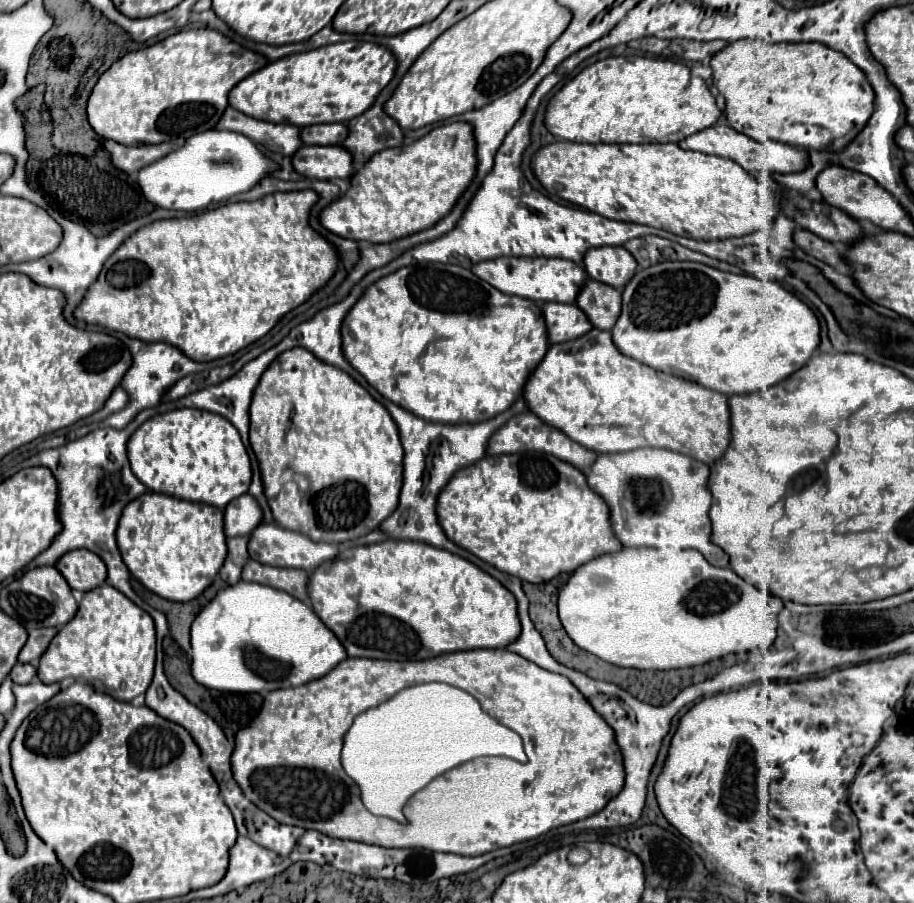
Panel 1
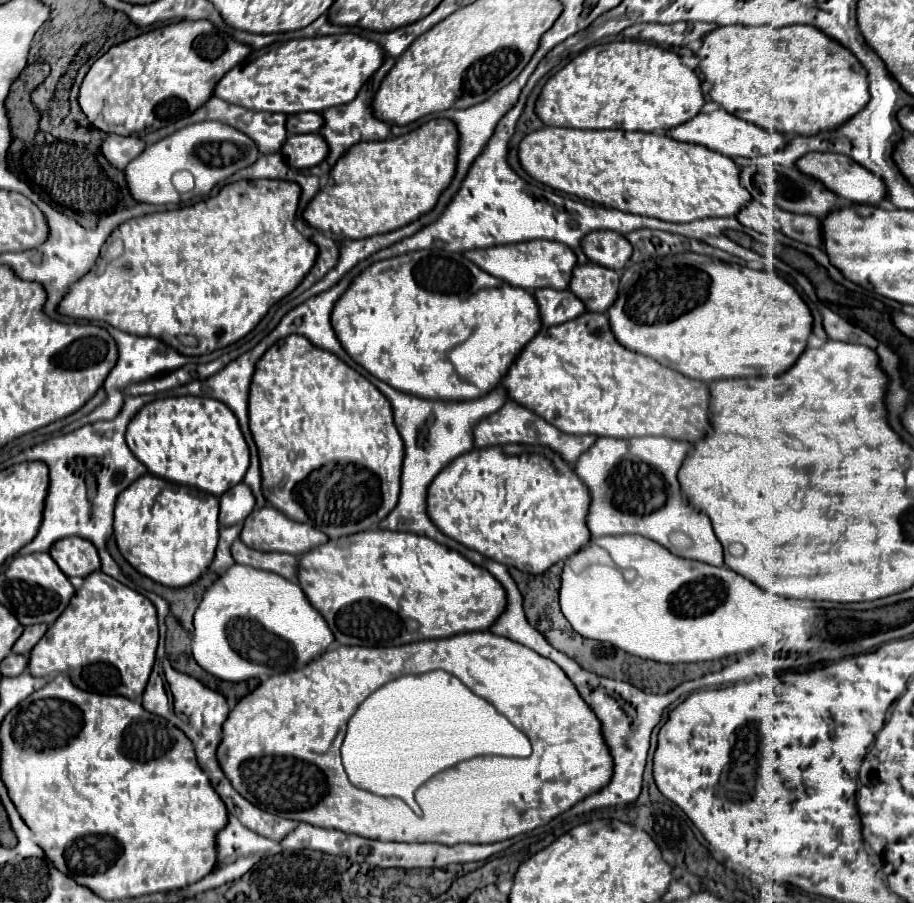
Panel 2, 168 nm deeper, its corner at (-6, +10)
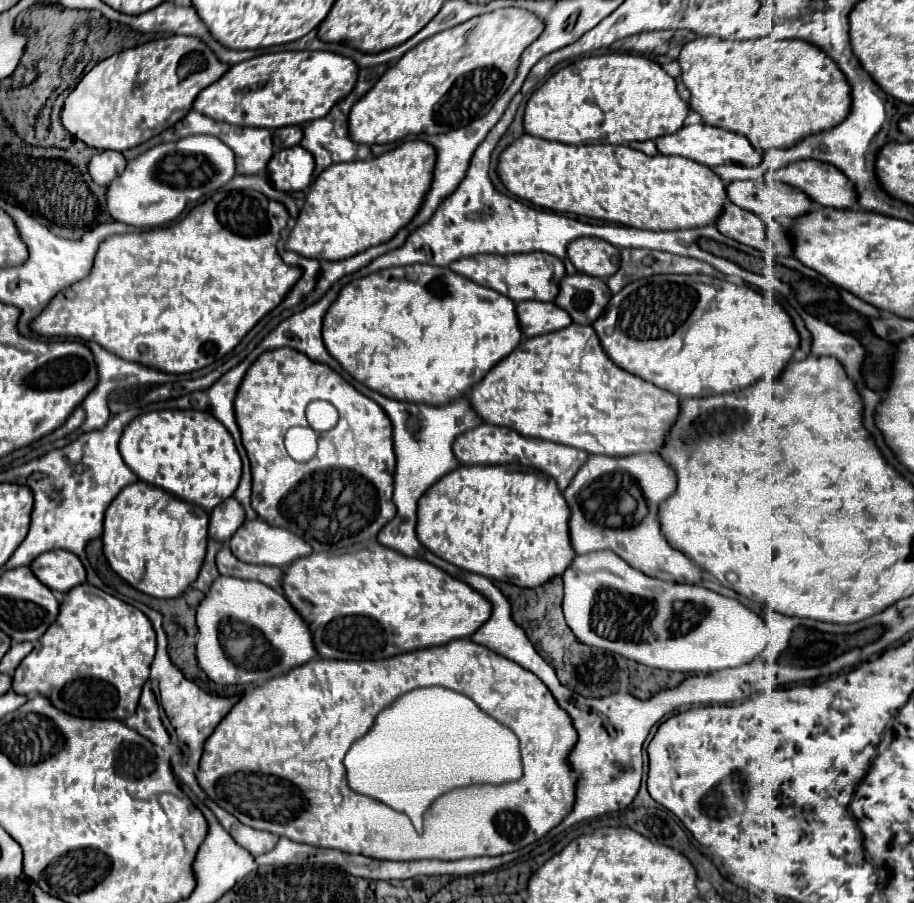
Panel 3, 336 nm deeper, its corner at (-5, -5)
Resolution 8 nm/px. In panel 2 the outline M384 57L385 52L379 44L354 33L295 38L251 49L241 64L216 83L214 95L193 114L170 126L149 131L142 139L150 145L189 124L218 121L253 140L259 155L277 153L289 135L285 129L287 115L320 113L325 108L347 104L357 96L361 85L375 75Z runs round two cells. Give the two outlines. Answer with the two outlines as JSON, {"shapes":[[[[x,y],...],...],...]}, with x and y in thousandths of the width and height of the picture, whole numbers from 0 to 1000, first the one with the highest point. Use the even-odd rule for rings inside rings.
{"shapes":[[[[387,37],[304,45],[275,54],[271,63],[236,92],[234,106],[279,124],[323,127],[380,115],[420,66],[415,49]]],[[[232,105],[232,107],[230,107],[228,112],[224,112],[223,115],[219,116],[219,120],[216,120],[211,126],[207,126],[206,128],[202,128],[202,131],[187,136],[186,140],[179,140],[173,142],[173,144],[163,145],[155,150],[155,154],[160,161],[164,161],[176,155],[176,153],[193,146],[196,142],[207,140],[207,137],[221,134],[239,134],[243,137],[249,137],[251,141],[258,142],[259,145],[266,146],[266,148],[271,151],[271,154],[277,155],[283,172],[300,171],[307,165],[313,152],[316,150],[312,143],[313,133],[314,127],[309,125],[279,124],[279,122],[271,122],[267,118],[251,115]]]]}

